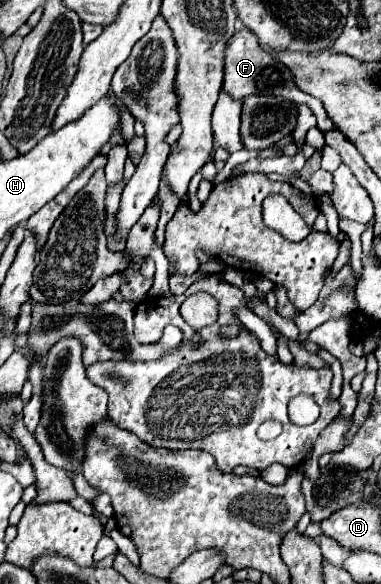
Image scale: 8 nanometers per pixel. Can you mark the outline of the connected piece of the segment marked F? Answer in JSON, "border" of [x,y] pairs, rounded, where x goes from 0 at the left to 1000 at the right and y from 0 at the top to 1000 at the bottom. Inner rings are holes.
{"border":[[[625,51],[625,55],[614,55],[614,62],[593,75],[593,86],[588,86],[588,140],[583,140],[583,151],[588,151],[593,161],[604,161],[619,171],[635,171],[635,168],[661,164],[661,161],[688,161],[688,164],[714,161],[714,164],[740,164],[751,171],[766,171],[777,178],[803,178],[829,195],[835,219],[845,226],[866,226],[866,223],[882,219],[877,209],[861,202],[845,175],[829,171],[829,168],[819,168],[814,161],[793,158],[777,147],[766,123],[740,106],[730,106],[709,89],[688,86],[682,75],[677,75],[677,65],[656,51]]]}

